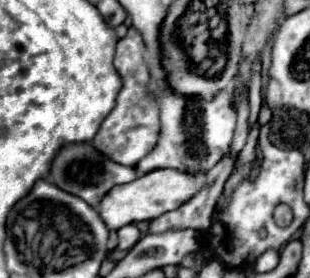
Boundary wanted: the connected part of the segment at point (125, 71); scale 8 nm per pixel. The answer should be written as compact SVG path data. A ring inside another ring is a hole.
M131 27L129 33L123 39L119 39L115 61L113 61L117 73L123 79L123 89L119 91L115 109L105 117L101 129L91 141L91 145L99 153L113 159L115 163L129 165L129 167L135 167L137 161L155 147L159 137L159 109L155 103L155 95L149 89L149 67L145 63L143 53L145 53L145 45L141 41L141 35L137 33L135 27ZM147 89L149 89L149 99L147 99Z

